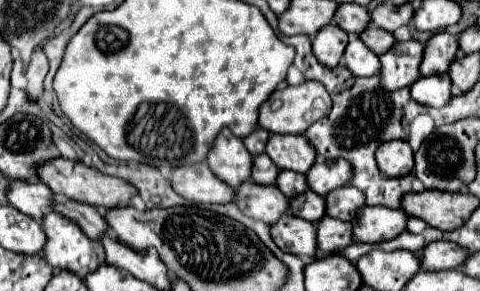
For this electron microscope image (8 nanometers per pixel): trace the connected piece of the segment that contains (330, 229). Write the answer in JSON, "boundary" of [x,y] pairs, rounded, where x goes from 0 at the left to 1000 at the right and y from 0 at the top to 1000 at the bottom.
{"boundary":[[[673,746],[673,759],[656,766],[660,780],[660,856],[690,869],[702,856],[715,856],[735,835],[731,821],[731,766],[694,753],[694,746]]]}

